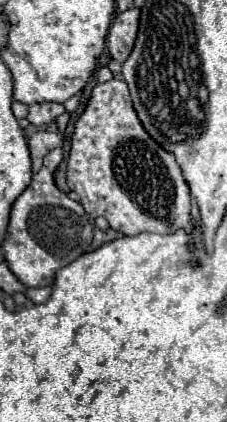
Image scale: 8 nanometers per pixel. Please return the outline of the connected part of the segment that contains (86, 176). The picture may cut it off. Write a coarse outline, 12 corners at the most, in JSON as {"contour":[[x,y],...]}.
{"contour":[[93,88],[67,184],[125,236],[193,228],[175,156],[129,88]]}

